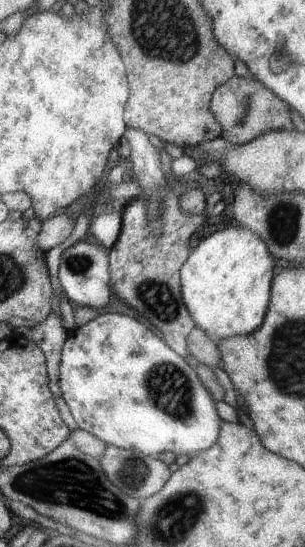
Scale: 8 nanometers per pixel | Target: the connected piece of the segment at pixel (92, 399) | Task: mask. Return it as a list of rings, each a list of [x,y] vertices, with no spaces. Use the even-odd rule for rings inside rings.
[[[101,313],[98,317],[95,317],[92,321],[89,321],[84,326],[70,333],[67,341],[63,344],[62,354],[60,357],[59,366],[59,385],[61,388],[61,395],[65,400],[65,403],[69,406],[69,409],[79,425],[81,430],[88,431],[91,435],[98,437],[99,440],[104,441],[106,444],[114,445],[118,448],[126,450],[135,450],[149,454],[150,456],[157,457],[158,454],[169,451],[176,456],[181,454],[194,455],[212,446],[219,437],[221,424],[223,420],[219,418],[216,401],[203,386],[203,383],[197,376],[195,368],[184,357],[177,355],[167,344],[163,338],[159,338],[156,335],[156,331],[147,325],[145,321],[132,318],[130,316],[120,313]]]

